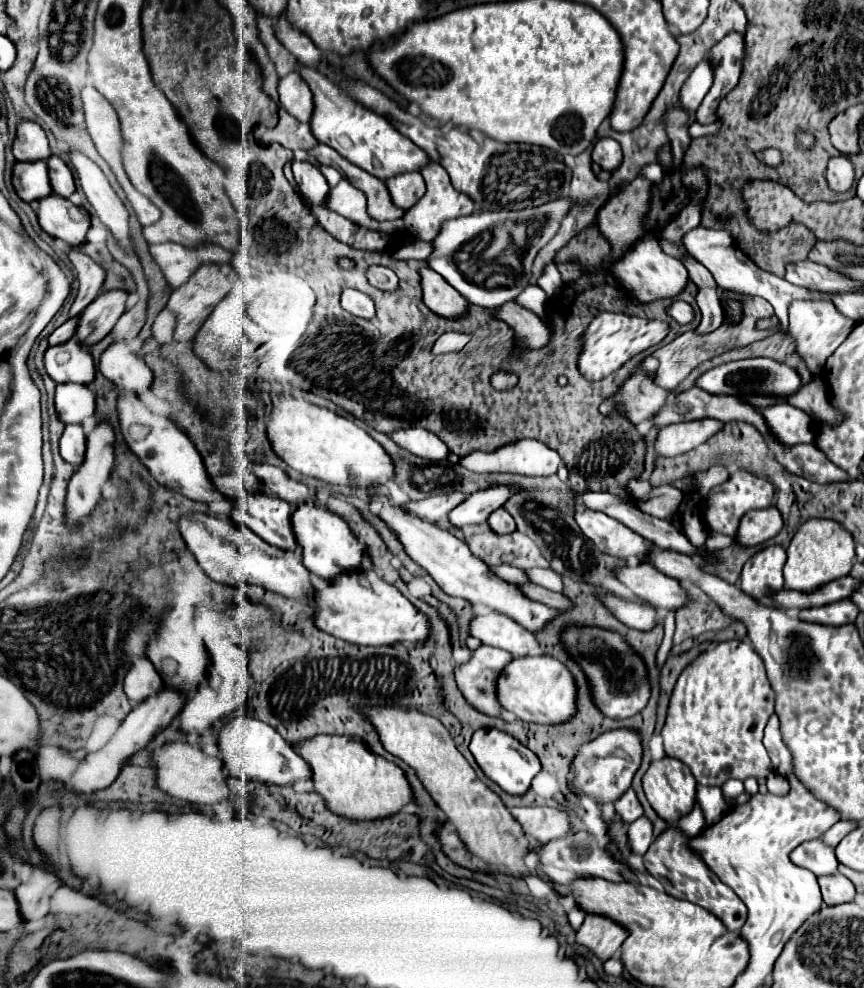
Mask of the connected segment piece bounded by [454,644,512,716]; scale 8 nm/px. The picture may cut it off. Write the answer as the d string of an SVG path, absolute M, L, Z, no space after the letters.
M480 644L476 650L472 650L472 658L466 664L454 668L454 678L460 692L476 710L488 716L500 716L496 678L510 660L512 654L506 650Z

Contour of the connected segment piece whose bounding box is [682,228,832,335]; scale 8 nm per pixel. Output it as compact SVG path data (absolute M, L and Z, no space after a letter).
M692 228L690 232L686 232L682 236L682 244L684 248L702 264L710 270L710 274L714 276L716 284L720 290L730 290L736 294L746 294L746 296L760 296L764 300L768 300L774 310L776 310L776 318L780 322L780 331L789 335L788 320L788 304L792 300L832 300L830 294L824 292L814 292L814 290L806 290L794 284L784 282L784 278L778 278L770 272L764 272L762 268L758 268L736 244L736 240L732 238L732 234L728 234L726 230L710 230L710 228Z

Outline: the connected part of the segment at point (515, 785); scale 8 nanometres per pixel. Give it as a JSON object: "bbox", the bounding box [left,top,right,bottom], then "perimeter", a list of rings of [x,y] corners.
{"bbox":[470,728,540,794],"perimeter":[[[478,728],[474,734],[472,734],[472,740],[470,740],[470,752],[474,756],[474,760],[478,762],[478,766],[482,768],[482,772],[494,780],[502,790],[506,790],[508,794],[524,794],[528,788],[530,788],[530,782],[532,778],[540,772],[540,760],[538,756],[528,750],[526,746],[522,746],[516,738],[512,738],[510,734],[506,732],[500,732],[496,728]]]}

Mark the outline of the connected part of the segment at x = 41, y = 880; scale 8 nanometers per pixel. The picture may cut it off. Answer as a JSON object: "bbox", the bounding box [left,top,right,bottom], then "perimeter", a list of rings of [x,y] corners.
{"bbox":[16,868,60,922],"perimeter":[[[34,868],[32,878],[16,888],[16,900],[24,922],[40,920],[50,912],[50,896],[60,886],[60,880],[44,868]]]}

